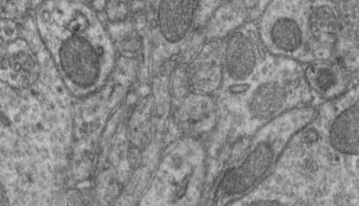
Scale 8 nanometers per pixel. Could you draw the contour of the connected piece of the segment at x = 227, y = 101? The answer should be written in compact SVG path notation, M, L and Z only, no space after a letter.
M246 21L229 35L219 40L219 44L222 82L220 87L211 94L217 103L217 123L213 130L201 136L206 150L204 181L206 190L212 187L214 180L223 170L236 141L241 138L252 138L262 126L285 111L305 105L312 105L317 108L323 102L317 99L316 93L305 78L305 65L290 57L287 59L273 58L276 56L270 53L261 41L257 22Z

